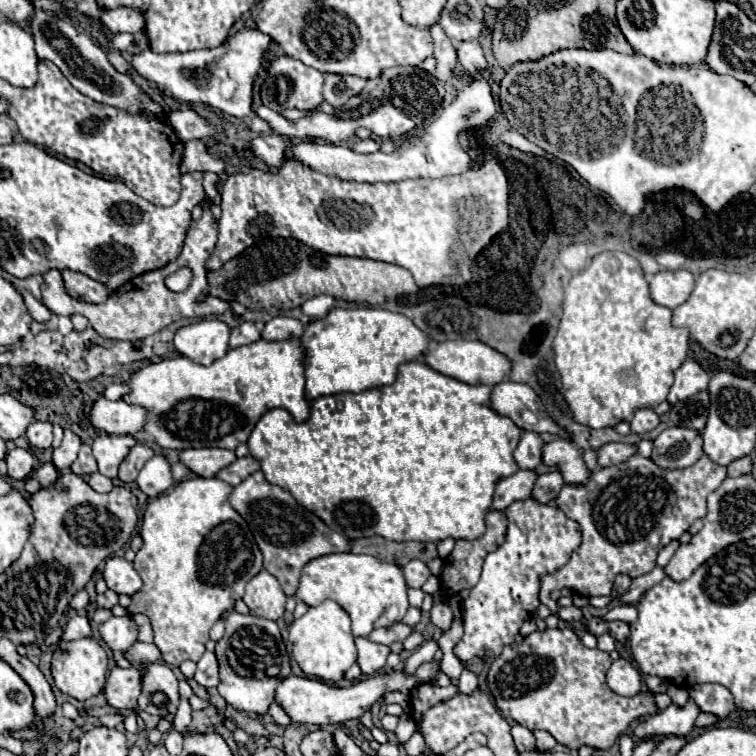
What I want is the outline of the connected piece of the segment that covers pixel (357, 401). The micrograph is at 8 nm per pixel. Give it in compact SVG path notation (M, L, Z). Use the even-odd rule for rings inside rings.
M408 361L400 365L396 373L396 381L392 385L376 387L376 389L366 389L360 393L340 393L340 395L326 395L318 397L310 405L310 417L304 423L296 423L288 411L284 409L270 409L260 417L256 427L252 429L248 437L248 449L250 455L260 463L260 469L266 477L268 483L282 487L284 491L292 493L300 505L304 505L308 511L316 513L332 531L344 533L348 539L358 539L358 537L372 537L372 535L382 535L384 539L390 541L442 541L446 537L452 539L476 539L484 533L484 517L492 507L492 495L494 487L500 479L510 477L518 471L518 465L512 457L518 441L520 441L520 429L508 419L492 411L490 407L490 393L492 387L488 385L468 385L458 379L446 377L434 369L430 369L426 363L420 361Z

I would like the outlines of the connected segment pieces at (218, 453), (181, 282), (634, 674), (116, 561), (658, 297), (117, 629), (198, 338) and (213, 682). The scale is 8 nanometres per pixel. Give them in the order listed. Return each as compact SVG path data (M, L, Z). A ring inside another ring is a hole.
M184 449L180 451L180 463L200 477L214 477L220 469L236 461L234 451L228 449Z
M180 267L166 279L166 287L172 291L184 291L188 289L190 281L192 281L192 271L188 267Z
M616 659L606 673L606 683L614 693L624 697L634 697L640 691L642 675L638 673L638 669L634 669L630 661Z
M108 557L102 575L106 585L116 593L134 595L142 587L140 575L134 571L132 563L128 563L124 557Z
M686 269L660 271L650 281L650 297L654 303L674 309L682 305L694 289L694 275Z
M112 615L108 621L100 623L100 637L112 651L126 651L138 637L138 625L128 615Z
M202 319L174 335L174 349L194 363L210 365L228 351L230 327L218 319Z
M206 651L206 653L202 655L202 659L198 661L198 669L196 669L194 679L196 679L202 687L206 687L206 689L218 685L218 661L216 661L214 653Z

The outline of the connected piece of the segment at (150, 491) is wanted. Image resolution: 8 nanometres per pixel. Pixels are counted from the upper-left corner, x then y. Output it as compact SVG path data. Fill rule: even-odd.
M156 455L152 457L140 471L138 479L136 479L138 487L152 499L158 497L160 493L164 493L166 489L170 489L174 485L174 479L170 475L170 465L166 461L166 457Z

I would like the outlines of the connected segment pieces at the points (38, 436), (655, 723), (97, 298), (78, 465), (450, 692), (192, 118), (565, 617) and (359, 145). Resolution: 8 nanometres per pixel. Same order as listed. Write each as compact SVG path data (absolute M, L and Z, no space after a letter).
M32 421L26 429L26 437L32 447L48 449L52 445L52 425L48 421Z
M688 699L688 703L684 707L668 705L664 711L658 711L658 713L650 715L648 719L644 719L634 729L634 735L638 739L668 737L668 735L686 737L694 729L694 721L696 721L698 713L700 713L700 709L692 699Z
M64 269L62 271L62 277L64 277L64 287L66 287L66 293L72 295L74 299L78 301L86 301L86 303L102 303L108 299L110 291L108 287L104 287L102 283L82 275L82 273L74 273L70 269Z
M82 445L82 447L80 447L78 459L72 463L70 469L72 469L76 475L80 475L80 477L86 477L86 475L90 475L90 473L96 471L96 459L94 459L92 449L90 449L88 445Z
M422 683L416 687L416 693L410 695L410 703L412 703L412 719L416 723L422 721L424 713L432 707L438 705L446 699L456 697L460 691L456 685L448 685L448 687L438 687L434 683Z
M180 109L180 111L172 111L168 115L168 123L172 125L174 133L182 139L182 141L190 141L190 139L206 139L210 135L216 133L216 129L202 119L194 109Z
M570 605L570 607L560 607L558 617L560 617L562 621L580 621L580 619L582 619L582 611L580 611L578 607L574 607L574 605Z
M371 138L356 141L354 143L354 147L352 147L352 151L356 151L358 154L369 154L379 151L380 145L372 140Z

